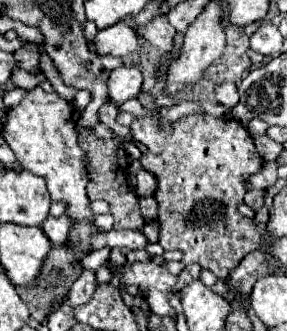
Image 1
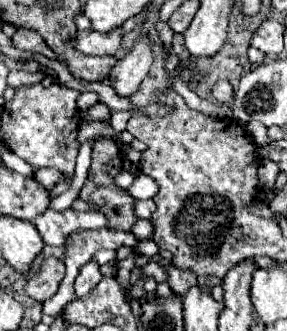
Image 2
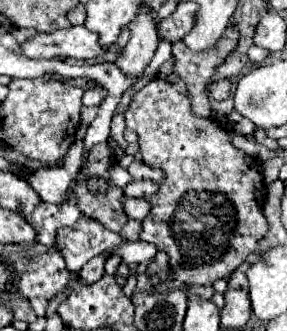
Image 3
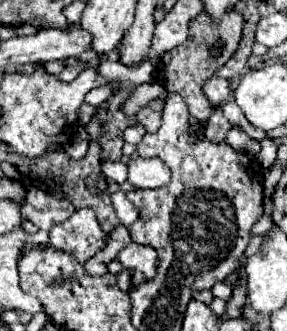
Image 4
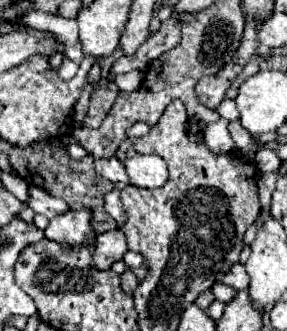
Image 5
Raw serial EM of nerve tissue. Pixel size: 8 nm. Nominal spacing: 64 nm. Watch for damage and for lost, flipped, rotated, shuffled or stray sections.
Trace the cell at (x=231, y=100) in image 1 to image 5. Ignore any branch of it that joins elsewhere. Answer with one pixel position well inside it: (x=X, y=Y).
(x=212, y=90)

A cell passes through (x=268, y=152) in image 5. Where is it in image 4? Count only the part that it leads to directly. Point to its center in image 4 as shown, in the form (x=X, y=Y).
(x=269, y=149)

